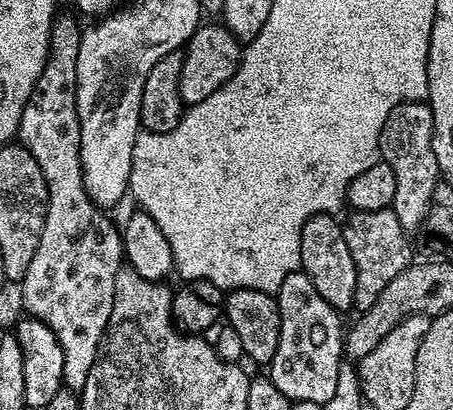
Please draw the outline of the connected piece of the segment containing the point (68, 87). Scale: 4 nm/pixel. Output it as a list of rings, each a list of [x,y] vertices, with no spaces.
[[[57,17],[56,23],[52,25],[52,49],[48,63],[44,65],[42,76],[38,76],[34,92],[22,112],[18,131],[19,145],[25,146],[30,156],[38,160],[38,168],[42,168],[48,189],[48,211],[46,224],[42,228],[42,240],[38,244],[38,252],[34,252],[34,260],[30,260],[30,268],[26,268],[26,276],[19,283],[18,290],[28,309],[25,311],[46,323],[50,332],[58,336],[58,344],[62,344],[64,386],[77,392],[83,391],[90,376],[90,368],[94,368],[100,341],[104,339],[110,312],[114,308],[116,277],[125,261],[121,231],[104,215],[107,213],[96,206],[94,200],[90,200],[84,183],[84,165],[80,159],[80,121],[76,107],[76,65],[81,33],[81,27],[76,27],[74,19]]]

